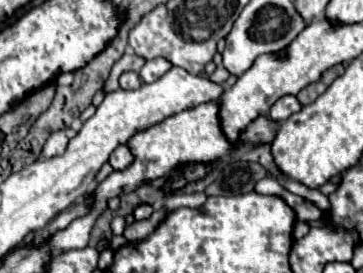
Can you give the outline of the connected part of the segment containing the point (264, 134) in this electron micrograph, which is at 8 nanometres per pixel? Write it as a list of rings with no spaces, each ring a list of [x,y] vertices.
[[[258,117],[244,133],[242,133],[242,145],[246,143],[270,143],[276,131],[272,125],[268,125],[266,117]]]

